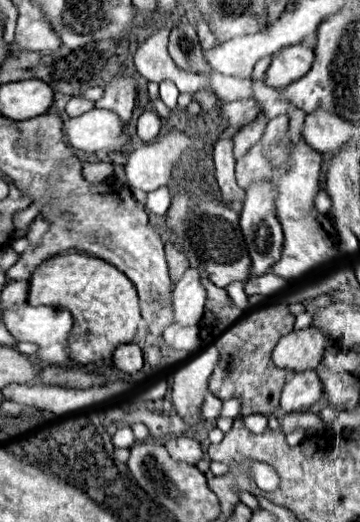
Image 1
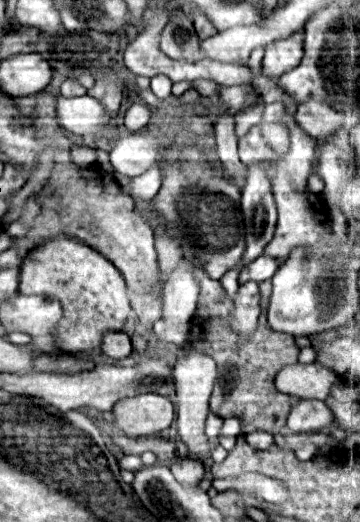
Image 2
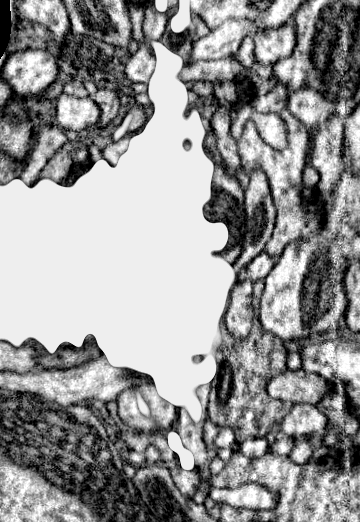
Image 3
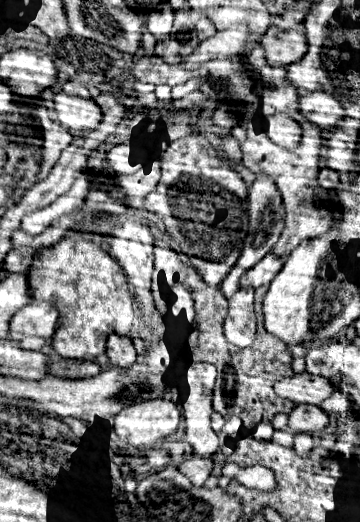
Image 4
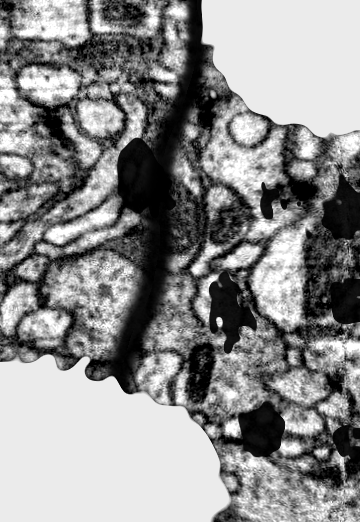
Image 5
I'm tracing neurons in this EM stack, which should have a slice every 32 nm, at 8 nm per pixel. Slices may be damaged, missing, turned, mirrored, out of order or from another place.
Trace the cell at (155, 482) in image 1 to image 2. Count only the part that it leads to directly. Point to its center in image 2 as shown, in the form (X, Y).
(186, 511)

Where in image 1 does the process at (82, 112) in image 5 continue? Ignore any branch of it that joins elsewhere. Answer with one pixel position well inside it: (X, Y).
(97, 131)

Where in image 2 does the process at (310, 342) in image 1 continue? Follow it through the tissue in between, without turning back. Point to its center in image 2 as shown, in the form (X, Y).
(301, 381)

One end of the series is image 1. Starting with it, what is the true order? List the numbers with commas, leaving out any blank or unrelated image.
1, 2, 3, 4, 5

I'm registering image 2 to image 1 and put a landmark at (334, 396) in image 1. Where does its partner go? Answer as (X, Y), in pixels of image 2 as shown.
(344, 420)

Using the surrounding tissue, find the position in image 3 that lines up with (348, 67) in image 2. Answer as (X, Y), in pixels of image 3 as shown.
(341, 57)

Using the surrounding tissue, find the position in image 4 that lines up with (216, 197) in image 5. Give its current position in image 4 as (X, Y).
(261, 195)

